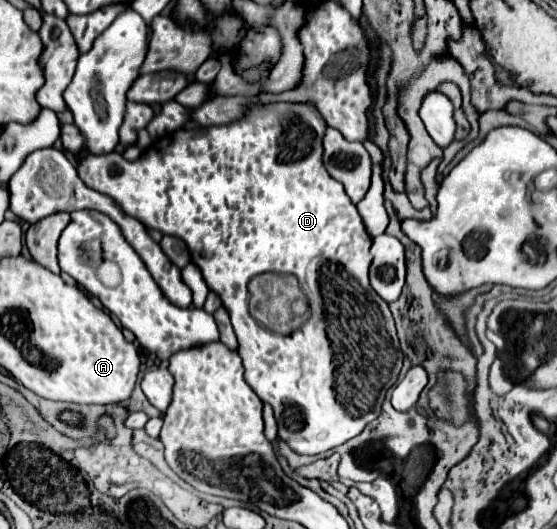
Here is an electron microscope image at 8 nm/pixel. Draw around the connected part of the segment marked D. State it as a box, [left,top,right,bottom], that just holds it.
[76,102,402,456]

